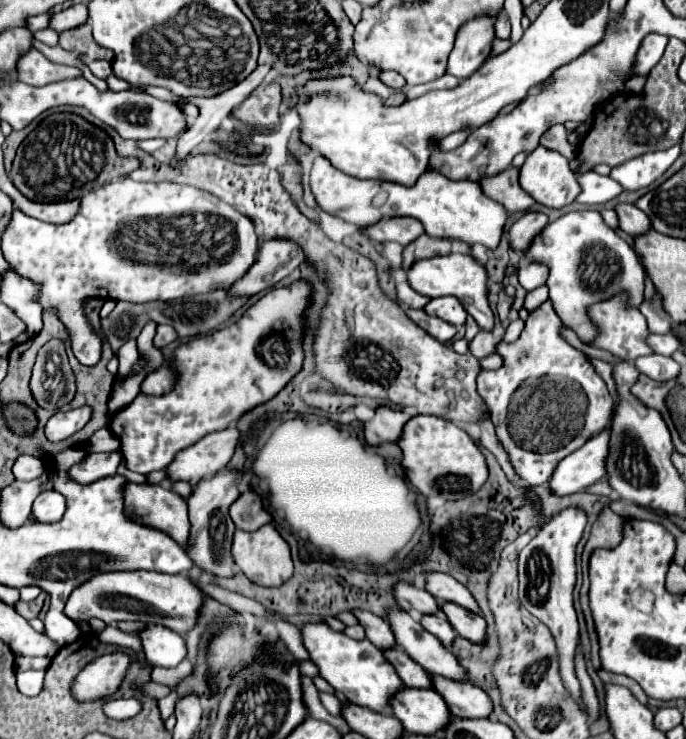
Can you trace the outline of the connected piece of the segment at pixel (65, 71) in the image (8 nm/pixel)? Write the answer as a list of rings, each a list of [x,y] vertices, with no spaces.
[[[29,49],[27,53],[23,53],[17,61],[15,71],[17,71],[19,81],[23,81],[27,85],[35,85],[35,87],[49,85],[49,83],[63,81],[63,79],[73,79],[73,77],[81,75],[81,71],[75,67],[57,65],[57,63],[49,61],[37,49]]]

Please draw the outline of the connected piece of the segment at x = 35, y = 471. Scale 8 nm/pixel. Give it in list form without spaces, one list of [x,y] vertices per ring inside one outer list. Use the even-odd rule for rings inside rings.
[[[19,455],[13,465],[13,475],[15,475],[15,479],[31,481],[31,479],[37,479],[39,473],[43,473],[43,467],[45,467],[45,463],[39,457]]]

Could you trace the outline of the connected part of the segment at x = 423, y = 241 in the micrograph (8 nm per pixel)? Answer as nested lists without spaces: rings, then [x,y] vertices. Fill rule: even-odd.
[[[421,235],[413,243],[409,243],[403,251],[403,265],[405,269],[411,267],[419,259],[435,257],[435,255],[449,255],[451,253],[451,239],[433,239],[429,235]]]

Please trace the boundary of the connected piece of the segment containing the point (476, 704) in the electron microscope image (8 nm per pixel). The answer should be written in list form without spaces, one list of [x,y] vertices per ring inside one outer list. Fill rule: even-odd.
[[[433,675],[433,687],[447,703],[451,715],[473,719],[473,717],[491,717],[491,699],[483,689],[479,689],[473,683],[467,681],[455,681],[455,679],[441,679]]]

